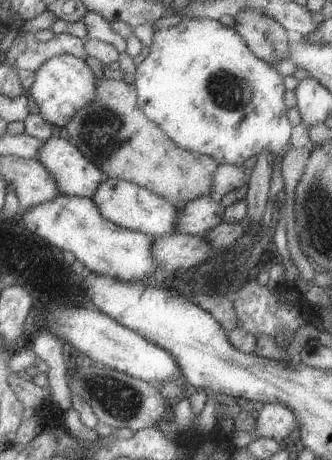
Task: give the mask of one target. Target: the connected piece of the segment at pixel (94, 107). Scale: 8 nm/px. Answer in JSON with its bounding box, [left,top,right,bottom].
[66,77,221,205]

